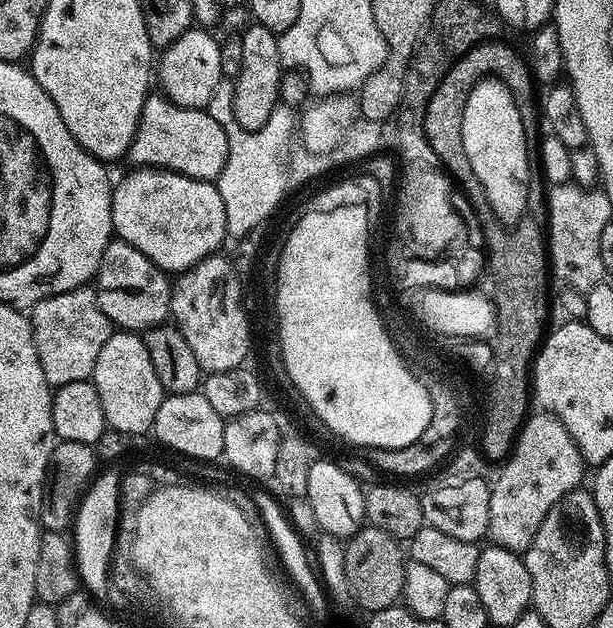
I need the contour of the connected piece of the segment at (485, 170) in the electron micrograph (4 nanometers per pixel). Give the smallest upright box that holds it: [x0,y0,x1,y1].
[461,75,531,223]

